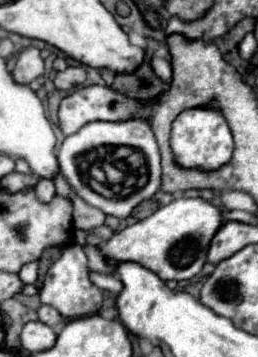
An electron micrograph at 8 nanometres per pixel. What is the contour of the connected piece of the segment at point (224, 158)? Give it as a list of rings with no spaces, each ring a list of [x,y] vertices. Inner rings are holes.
[[[194,108],[184,110],[172,124],[172,138],[170,146],[174,152],[174,158],[184,168],[204,168],[204,170],[216,170],[222,164],[226,164],[232,156],[232,134],[226,124],[226,120],[220,116],[220,112],[210,108]]]

